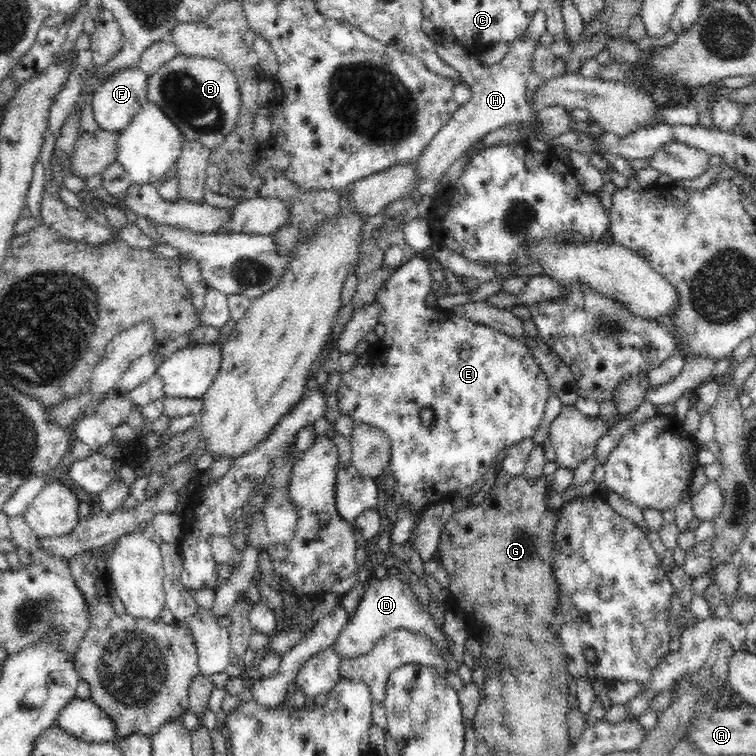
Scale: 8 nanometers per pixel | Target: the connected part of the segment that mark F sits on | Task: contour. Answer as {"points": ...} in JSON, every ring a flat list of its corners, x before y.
{"points":[[140,67,123,68,108,75,93,92,92,108,98,128,122,132,147,101,148,75]]}

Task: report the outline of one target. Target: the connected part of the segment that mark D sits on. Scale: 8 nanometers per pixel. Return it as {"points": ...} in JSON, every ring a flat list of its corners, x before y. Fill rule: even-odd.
{"points":[[399,571,397,577,391,577,388,572,383,579,371,574,365,585,365,592,356,610,349,614,349,618,338,634,336,642,332,644,338,651,340,658,360,656,368,652,381,636,396,629,406,629,417,636,423,637,424,641,429,641,436,645,439,652,450,654,450,638,444,629,432,618,428,611,428,606,424,605,416,594,410,589,408,582]]}

